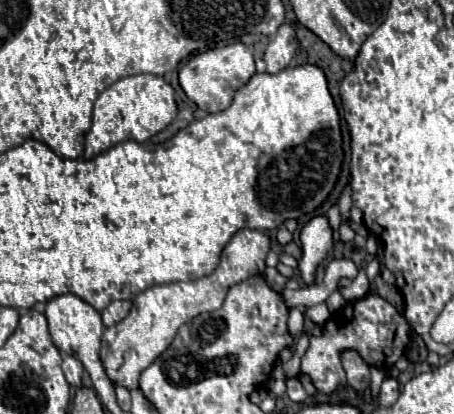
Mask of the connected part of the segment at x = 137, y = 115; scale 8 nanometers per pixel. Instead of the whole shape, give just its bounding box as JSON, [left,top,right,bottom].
[85,74,177,160]

